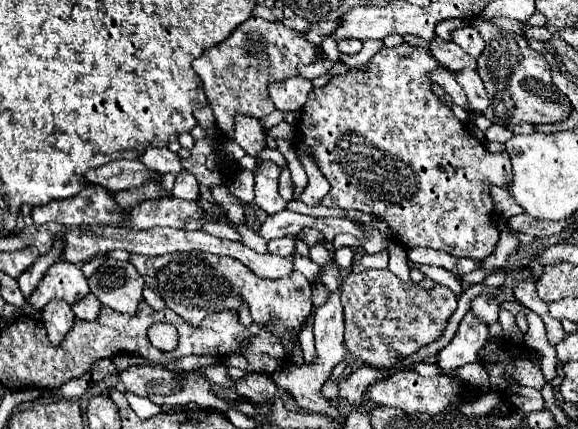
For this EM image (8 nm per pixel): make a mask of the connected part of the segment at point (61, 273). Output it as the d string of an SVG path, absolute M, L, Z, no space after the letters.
M57 262L47 272L35 292L29 296L29 306L33 310L41 310L51 298L61 298L69 304L81 300L89 292L87 278L79 270L79 266L71 262Z

